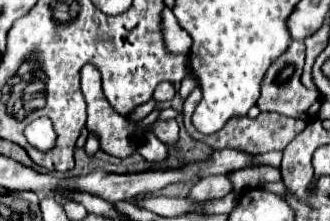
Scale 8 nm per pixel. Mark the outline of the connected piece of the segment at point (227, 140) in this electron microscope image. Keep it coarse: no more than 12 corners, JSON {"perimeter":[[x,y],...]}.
{"perimeter":[[259,113],[231,117],[227,137],[209,137],[213,149],[261,155],[279,151],[307,122]]}

